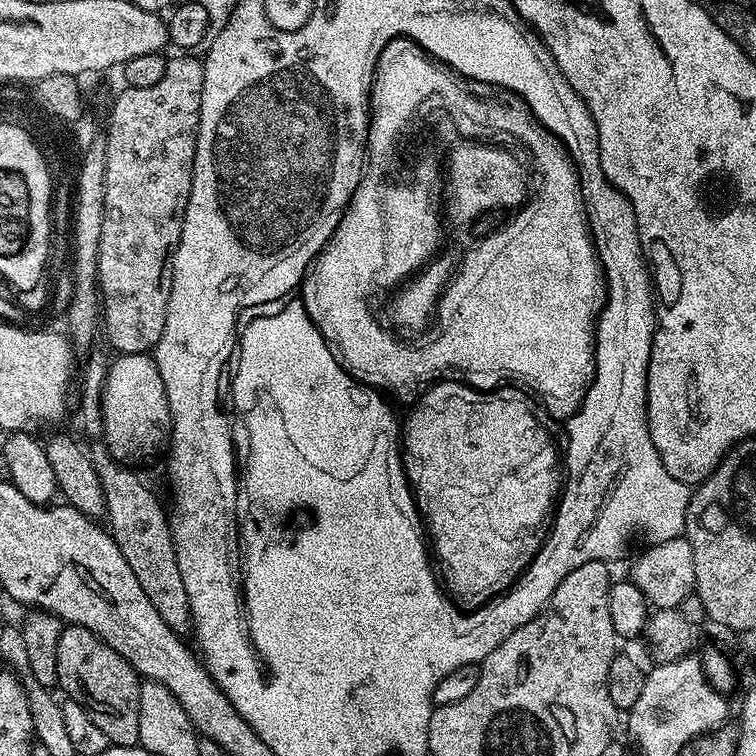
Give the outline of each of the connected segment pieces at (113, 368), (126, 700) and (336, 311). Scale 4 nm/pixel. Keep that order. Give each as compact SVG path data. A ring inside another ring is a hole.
M125 352L108 365L102 390L102 442L119 464L140 466L169 447L172 439L172 415L166 398L162 374L158 374L155 355Z
M77 624L64 626L58 640L57 680L67 699L78 702L90 714L94 726L106 734L109 745L135 748L139 745L139 688L141 677L102 638Z
M396 40L396 48L388 48L388 52L387 52L387 53L386 53L386 54L385 54L385 55L384 55L384 56L383 56L383 57L382 57L382 59L381 59L381 62L380 62L380 88L372 88L372 108L373 108L373 110L374 110L374 119L372 119L372 168L364 168L364 184L356 184L356 200L348 200L348 216L340 216L340 232L332 232L332 248L324 248L324 256L316 256L316 266L313 266L313 265L312 265L312 264L308 264L308 280L300 280L300 304L308 304L308 320L316 320L316 336L317 336L317 337L318 337L318 338L319 338L319 337L320 337L320 336L324 336L324 344L332 344L332 360L340 360L340 368L348 368L348 376L364 376L364 384L380 384L380 392L396 392L396 400L412 400L412 392L420 392L420 384L428 384L428 376L468 376L468 384L532 384L532 392L540 392L540 400L548 400L548 408L556 408L556 416L572 416L572 408L580 408L580 384L588 384L588 312L596 312L596 296L604 296L604 288L596 288L596 264L588 264L588 240L580 240L580 248L556 248L556 224L572 224L572 208L580 208L580 200L572 200L572 168L564 168L564 152L556 152L556 144L548 144L548 136L540 136L540 128L532 128L532 120L524 120L524 104L516 104L516 96L500 96L500 88L476 88L476 80L460 80L460 72L444 72L444 64L428 64L428 56L420 56L420 48L419 48L419 47L418 47L418 46L414 46L414 45L413 45L413 44L412 44L412 40Z

